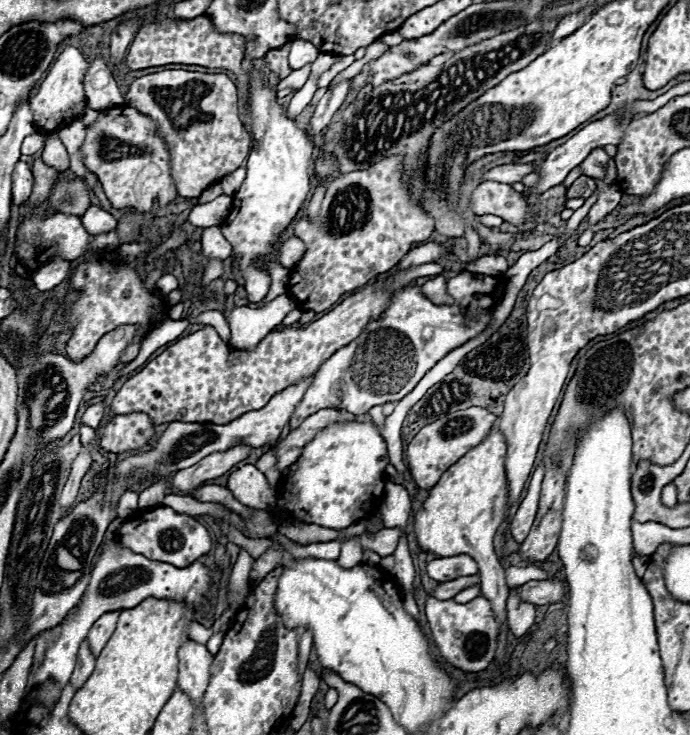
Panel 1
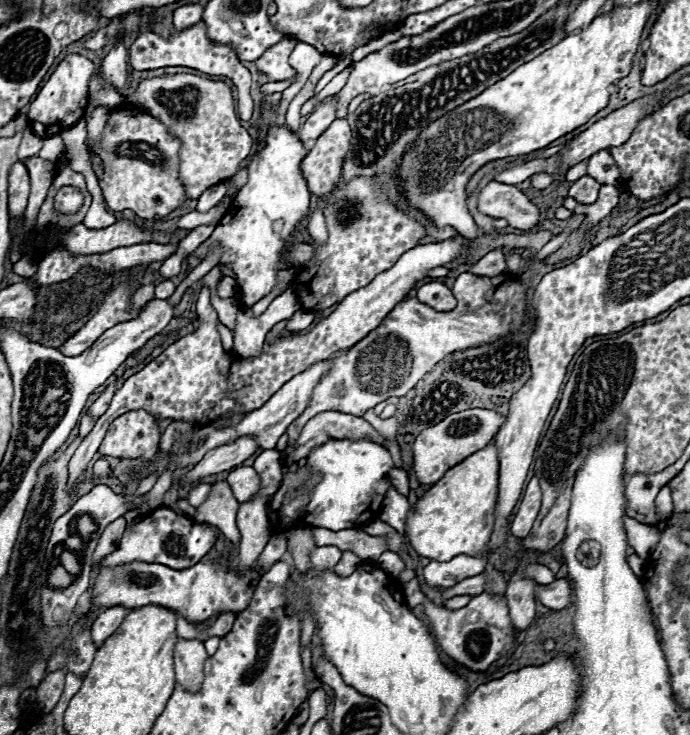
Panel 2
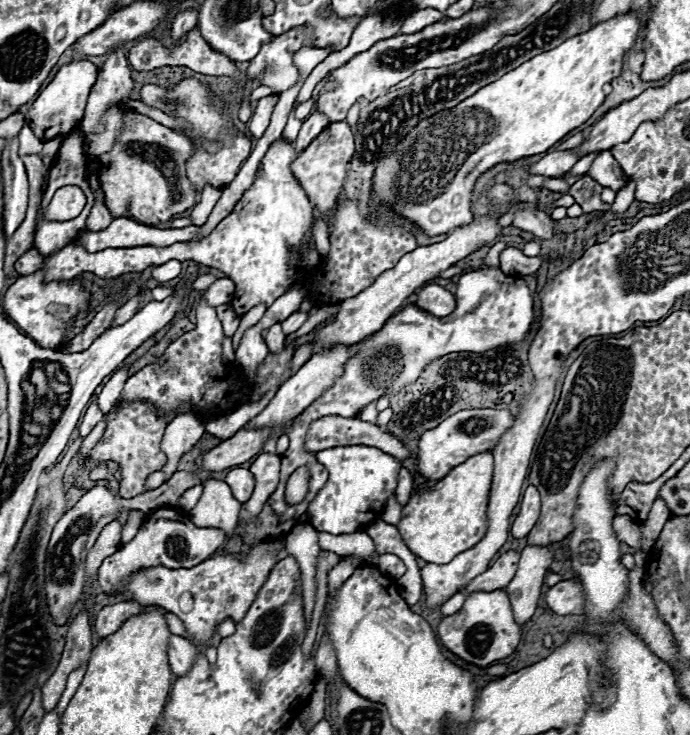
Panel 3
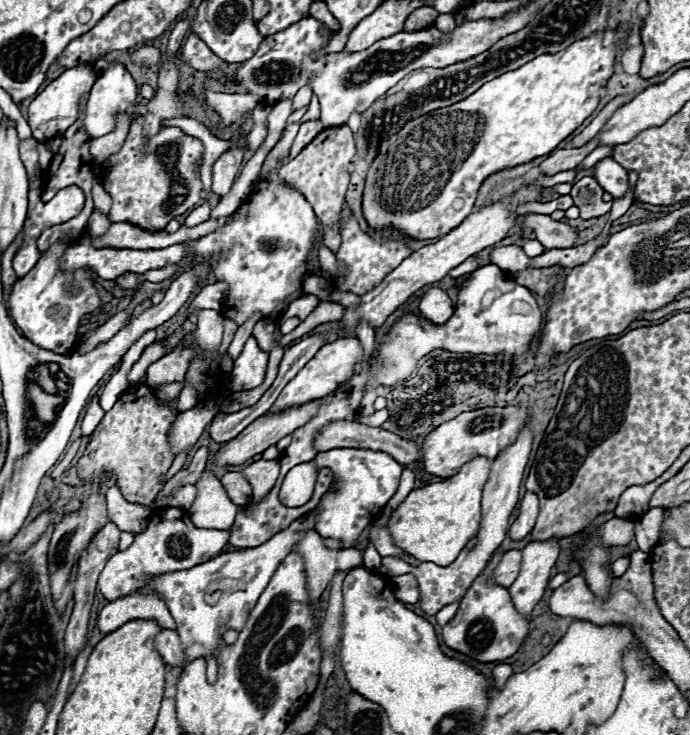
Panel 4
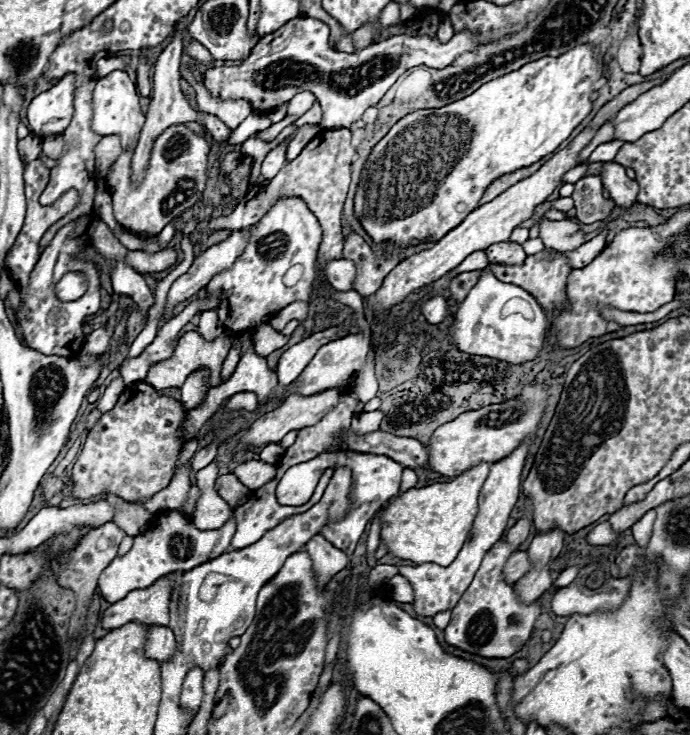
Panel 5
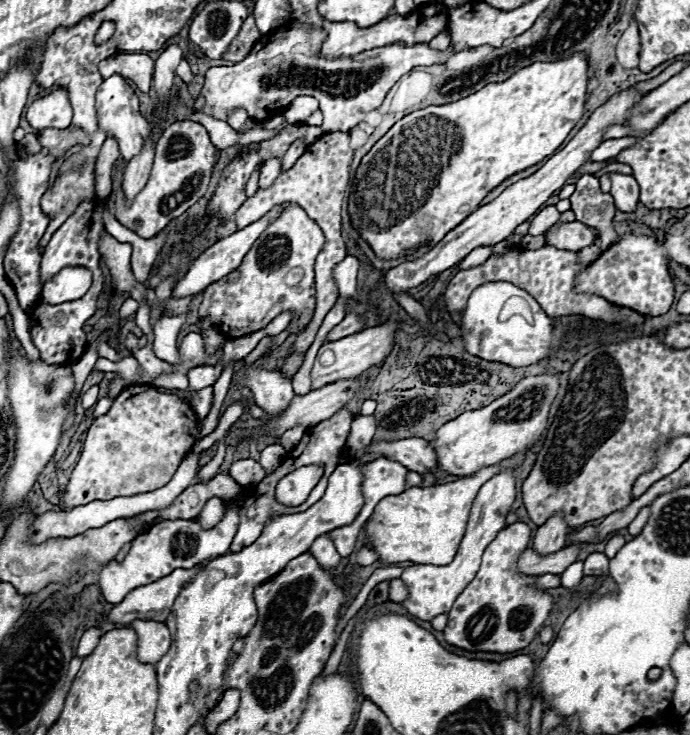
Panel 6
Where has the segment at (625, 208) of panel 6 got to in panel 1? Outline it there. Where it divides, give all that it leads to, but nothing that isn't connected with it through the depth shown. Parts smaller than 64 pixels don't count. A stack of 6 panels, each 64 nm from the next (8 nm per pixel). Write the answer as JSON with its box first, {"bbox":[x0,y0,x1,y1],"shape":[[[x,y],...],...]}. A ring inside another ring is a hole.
{"bbox":[580,148,610,178],"shape":[[[596,148],[580,166],[582,166],[582,172],[586,176],[592,176],[592,178],[604,178],[606,176],[606,166],[610,162],[610,156],[602,150],[602,148]]]}

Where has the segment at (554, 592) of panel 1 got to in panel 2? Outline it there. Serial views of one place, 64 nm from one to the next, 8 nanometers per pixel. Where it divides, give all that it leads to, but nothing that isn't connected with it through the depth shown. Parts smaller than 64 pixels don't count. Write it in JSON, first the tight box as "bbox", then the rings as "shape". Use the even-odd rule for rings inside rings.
{"bbox":[536,580,576,612],"shape":[[[556,580],[556,582],[546,584],[546,586],[540,584],[536,588],[536,598],[544,606],[548,606],[556,612],[566,610],[566,608],[574,606],[574,602],[576,602],[576,594],[574,594],[574,588],[572,588],[570,580]]]}

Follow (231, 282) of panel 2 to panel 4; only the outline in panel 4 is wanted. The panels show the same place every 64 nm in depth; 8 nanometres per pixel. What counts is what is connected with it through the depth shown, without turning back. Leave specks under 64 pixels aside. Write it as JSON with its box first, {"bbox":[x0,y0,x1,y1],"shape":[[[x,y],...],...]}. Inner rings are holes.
{"bbox":[186,282,228,314],"shape":[[[222,282],[204,286],[200,290],[200,294],[188,306],[186,314],[192,314],[194,310],[204,310],[204,308],[208,308],[208,310],[220,310],[222,308],[222,300],[226,298],[226,292],[228,292],[228,286],[222,284]]]}

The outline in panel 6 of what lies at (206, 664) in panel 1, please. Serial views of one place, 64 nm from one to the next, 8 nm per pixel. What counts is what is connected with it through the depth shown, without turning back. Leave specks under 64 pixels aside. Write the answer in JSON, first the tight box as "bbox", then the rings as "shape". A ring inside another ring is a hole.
{"bbox":[130,620,170,664],"shape":[[[132,620],[130,626],[136,630],[136,656],[142,664],[156,664],[170,648],[170,630],[164,622]]]}

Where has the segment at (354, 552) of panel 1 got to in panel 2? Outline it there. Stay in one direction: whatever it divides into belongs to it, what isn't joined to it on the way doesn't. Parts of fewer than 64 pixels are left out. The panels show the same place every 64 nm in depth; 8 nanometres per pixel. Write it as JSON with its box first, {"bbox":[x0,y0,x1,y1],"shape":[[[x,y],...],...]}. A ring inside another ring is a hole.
{"bbox":[334,552,360,576],"shape":[[[342,552],[342,558],[340,558],[340,562],[334,566],[334,572],[336,572],[338,576],[350,576],[350,574],[358,568],[358,564],[360,564],[360,558],[358,558],[356,554],[352,554],[352,552]]]}

